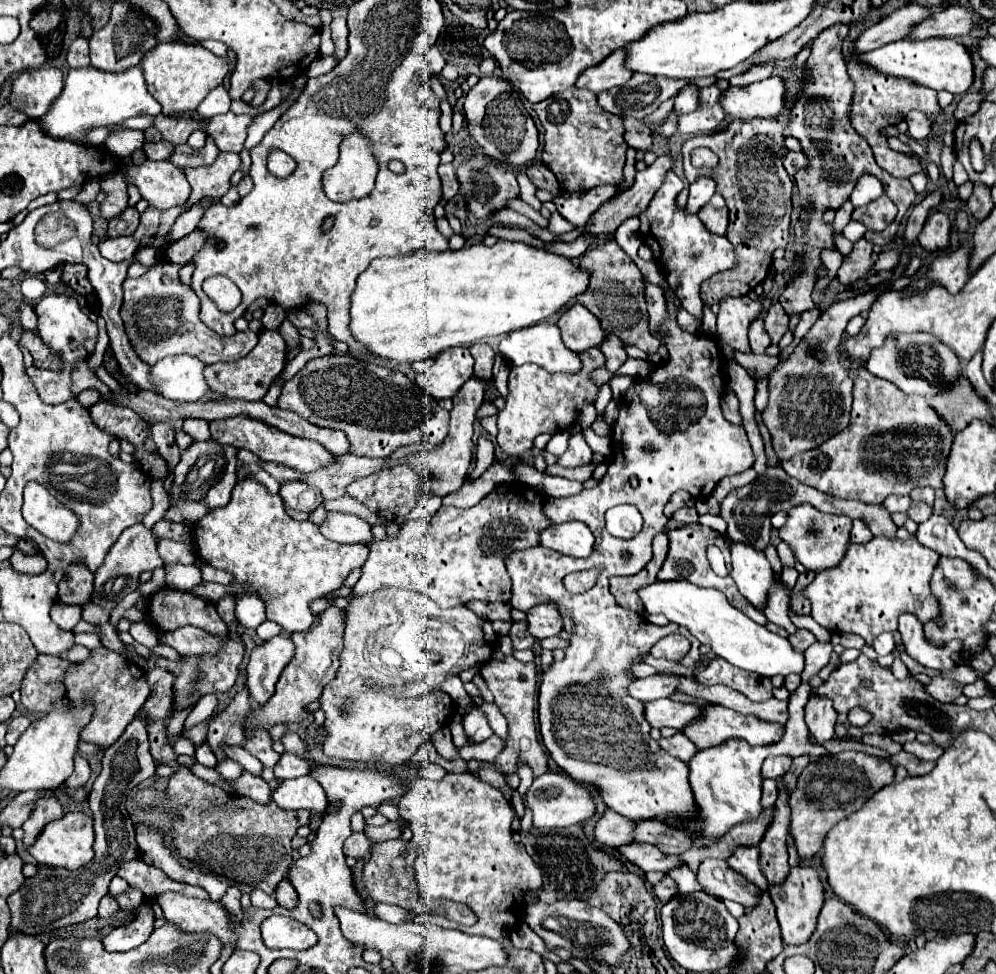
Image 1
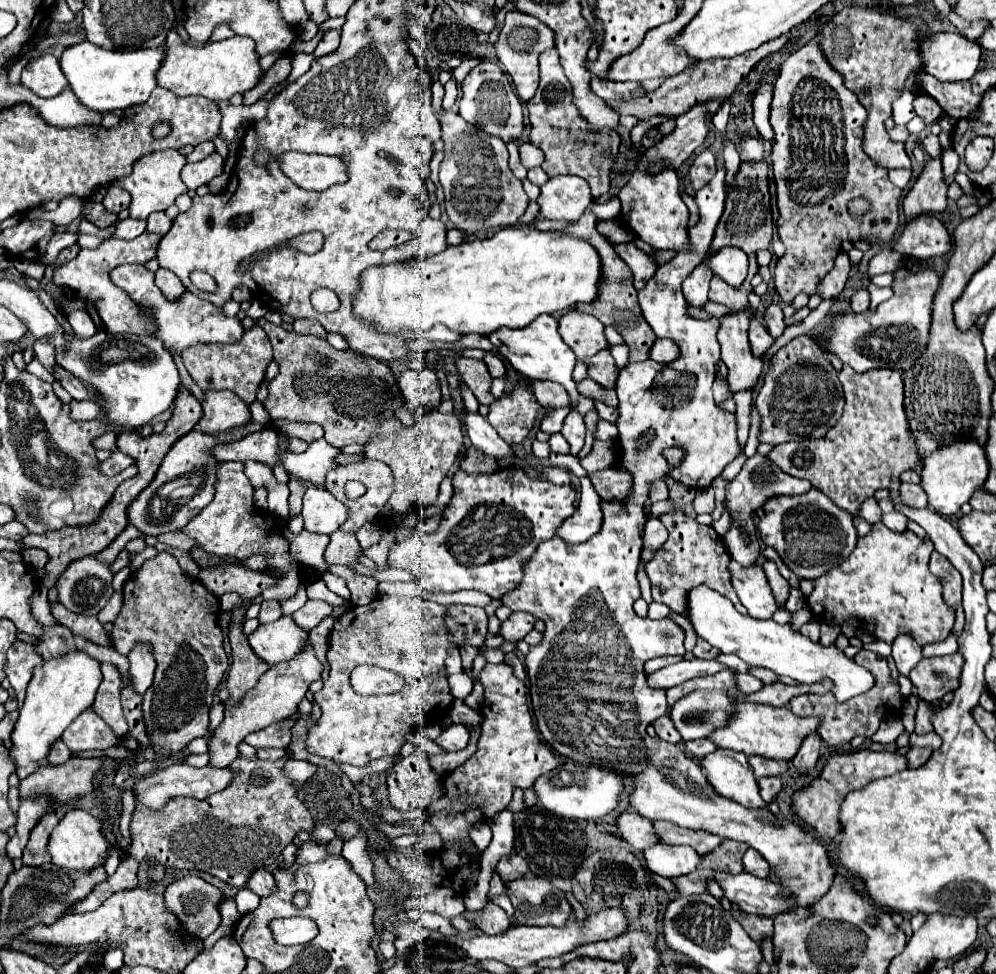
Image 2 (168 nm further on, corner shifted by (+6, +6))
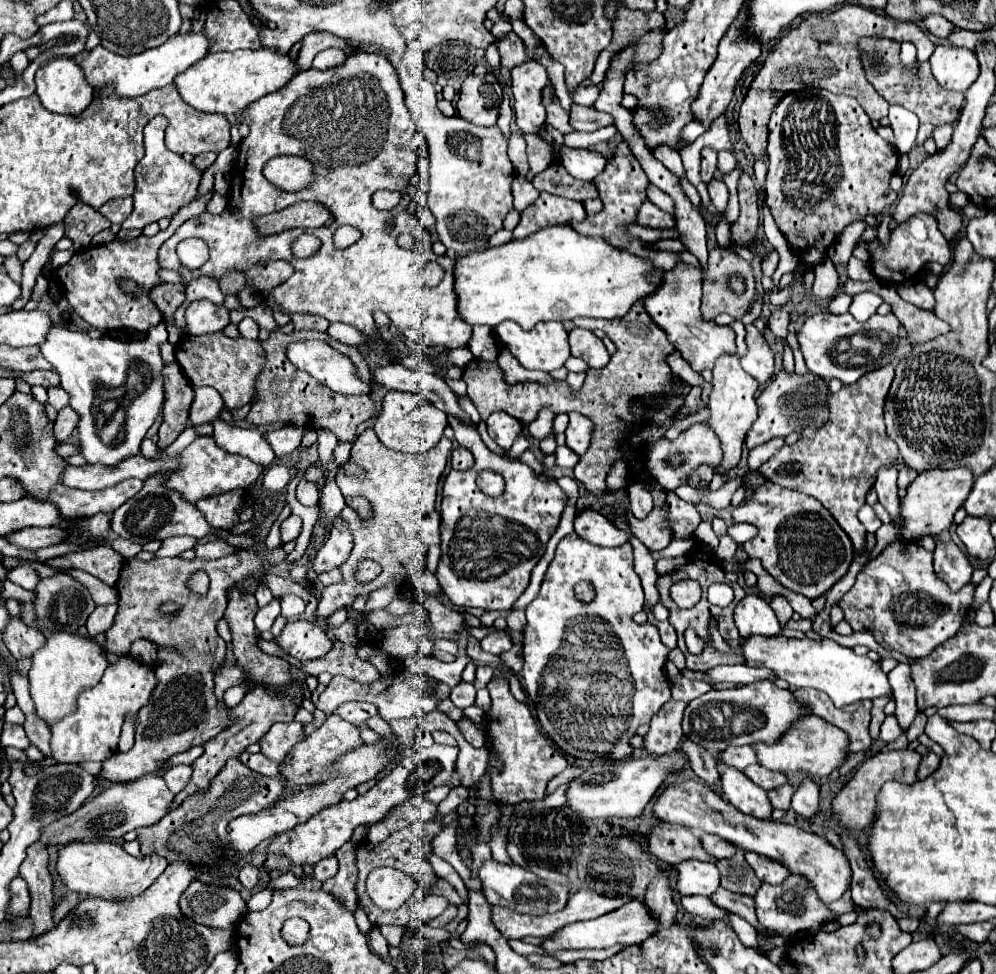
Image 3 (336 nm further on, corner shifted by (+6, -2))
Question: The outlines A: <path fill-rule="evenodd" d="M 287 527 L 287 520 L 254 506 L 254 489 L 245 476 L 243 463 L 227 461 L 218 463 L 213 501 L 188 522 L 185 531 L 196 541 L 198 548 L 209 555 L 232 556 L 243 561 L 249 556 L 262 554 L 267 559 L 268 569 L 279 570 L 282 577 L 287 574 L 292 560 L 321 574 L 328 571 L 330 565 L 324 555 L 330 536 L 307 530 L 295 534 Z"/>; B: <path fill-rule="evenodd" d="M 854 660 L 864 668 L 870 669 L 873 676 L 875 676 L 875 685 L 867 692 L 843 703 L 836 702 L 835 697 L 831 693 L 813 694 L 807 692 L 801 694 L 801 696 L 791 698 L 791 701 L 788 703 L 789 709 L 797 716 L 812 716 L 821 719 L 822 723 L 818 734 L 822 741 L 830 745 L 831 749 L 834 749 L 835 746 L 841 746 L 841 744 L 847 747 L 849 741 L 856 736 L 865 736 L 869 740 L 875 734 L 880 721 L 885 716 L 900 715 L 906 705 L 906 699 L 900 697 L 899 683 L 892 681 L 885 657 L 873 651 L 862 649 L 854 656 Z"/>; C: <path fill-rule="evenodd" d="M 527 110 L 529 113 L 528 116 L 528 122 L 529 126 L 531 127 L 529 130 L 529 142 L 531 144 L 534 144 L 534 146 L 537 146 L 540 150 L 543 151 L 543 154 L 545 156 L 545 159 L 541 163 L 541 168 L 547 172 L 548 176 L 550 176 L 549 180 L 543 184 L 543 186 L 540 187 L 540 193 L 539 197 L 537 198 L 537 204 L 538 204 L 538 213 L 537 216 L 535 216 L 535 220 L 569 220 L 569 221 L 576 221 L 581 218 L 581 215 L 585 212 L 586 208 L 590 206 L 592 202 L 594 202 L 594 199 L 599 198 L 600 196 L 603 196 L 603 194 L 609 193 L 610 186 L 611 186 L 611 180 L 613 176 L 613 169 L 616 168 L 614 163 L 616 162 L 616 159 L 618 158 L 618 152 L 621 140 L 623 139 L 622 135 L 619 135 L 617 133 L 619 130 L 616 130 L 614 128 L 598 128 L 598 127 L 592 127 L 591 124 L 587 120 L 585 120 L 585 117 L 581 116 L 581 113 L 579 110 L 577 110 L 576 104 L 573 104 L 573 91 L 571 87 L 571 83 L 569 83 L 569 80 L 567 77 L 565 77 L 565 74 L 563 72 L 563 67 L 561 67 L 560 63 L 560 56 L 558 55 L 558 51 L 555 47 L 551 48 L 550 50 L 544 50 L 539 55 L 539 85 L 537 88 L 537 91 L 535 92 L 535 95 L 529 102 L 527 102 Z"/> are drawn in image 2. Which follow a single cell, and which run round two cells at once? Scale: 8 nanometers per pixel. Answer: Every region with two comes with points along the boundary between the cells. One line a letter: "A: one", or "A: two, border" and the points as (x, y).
A: one
B: one
C: two, border (550, 177), (562, 174), (577, 175), (586, 182), (590, 194), (594, 198)

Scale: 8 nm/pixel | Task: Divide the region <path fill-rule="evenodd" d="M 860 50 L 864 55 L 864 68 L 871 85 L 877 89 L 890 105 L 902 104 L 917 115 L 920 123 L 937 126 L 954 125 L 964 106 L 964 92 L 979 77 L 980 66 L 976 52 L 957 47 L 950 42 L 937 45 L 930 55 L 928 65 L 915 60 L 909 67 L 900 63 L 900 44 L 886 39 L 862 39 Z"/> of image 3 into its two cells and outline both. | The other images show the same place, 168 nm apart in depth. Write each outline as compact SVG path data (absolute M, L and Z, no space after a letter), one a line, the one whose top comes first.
M862 39L860 50L864 55L864 68L871 85L877 89L890 105L902 104L904 108L917 115L920 123L931 123L937 126L954 125L964 106L964 93L942 88L934 80L931 67L921 60L915 60L909 67L900 63L900 44L886 39Z
M950 42L937 45L928 65L934 80L949 91L964 93L979 77L980 66L976 52L957 47Z

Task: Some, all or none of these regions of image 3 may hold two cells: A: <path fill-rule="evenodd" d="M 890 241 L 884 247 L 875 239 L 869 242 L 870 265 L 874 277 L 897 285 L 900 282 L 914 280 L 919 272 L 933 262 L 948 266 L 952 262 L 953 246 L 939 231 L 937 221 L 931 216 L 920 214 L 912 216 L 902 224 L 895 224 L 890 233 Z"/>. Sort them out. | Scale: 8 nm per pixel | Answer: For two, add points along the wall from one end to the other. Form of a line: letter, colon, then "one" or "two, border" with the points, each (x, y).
A: one

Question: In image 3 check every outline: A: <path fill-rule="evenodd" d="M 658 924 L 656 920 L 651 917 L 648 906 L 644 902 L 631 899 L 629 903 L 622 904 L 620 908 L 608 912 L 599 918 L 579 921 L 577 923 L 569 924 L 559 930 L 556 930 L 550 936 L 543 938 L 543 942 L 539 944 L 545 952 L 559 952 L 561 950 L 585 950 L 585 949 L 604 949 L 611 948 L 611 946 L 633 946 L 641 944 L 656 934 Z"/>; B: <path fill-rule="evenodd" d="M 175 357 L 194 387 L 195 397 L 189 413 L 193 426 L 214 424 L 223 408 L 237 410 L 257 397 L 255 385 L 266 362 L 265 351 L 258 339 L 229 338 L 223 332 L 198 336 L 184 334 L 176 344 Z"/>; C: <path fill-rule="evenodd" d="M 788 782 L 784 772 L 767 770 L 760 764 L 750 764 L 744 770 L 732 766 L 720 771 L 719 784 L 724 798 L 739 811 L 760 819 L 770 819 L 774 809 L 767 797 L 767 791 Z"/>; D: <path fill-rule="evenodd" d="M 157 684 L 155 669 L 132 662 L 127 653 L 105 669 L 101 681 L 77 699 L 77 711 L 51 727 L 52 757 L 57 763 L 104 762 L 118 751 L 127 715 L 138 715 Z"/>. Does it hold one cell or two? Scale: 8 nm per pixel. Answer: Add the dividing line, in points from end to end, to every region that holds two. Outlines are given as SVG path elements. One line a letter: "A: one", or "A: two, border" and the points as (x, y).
A: one
B: two, border (194, 387), (207, 385), (212, 387), (221, 396), (226, 407)
C: two, border (741, 771), (754, 781), (766, 791)
D: one

